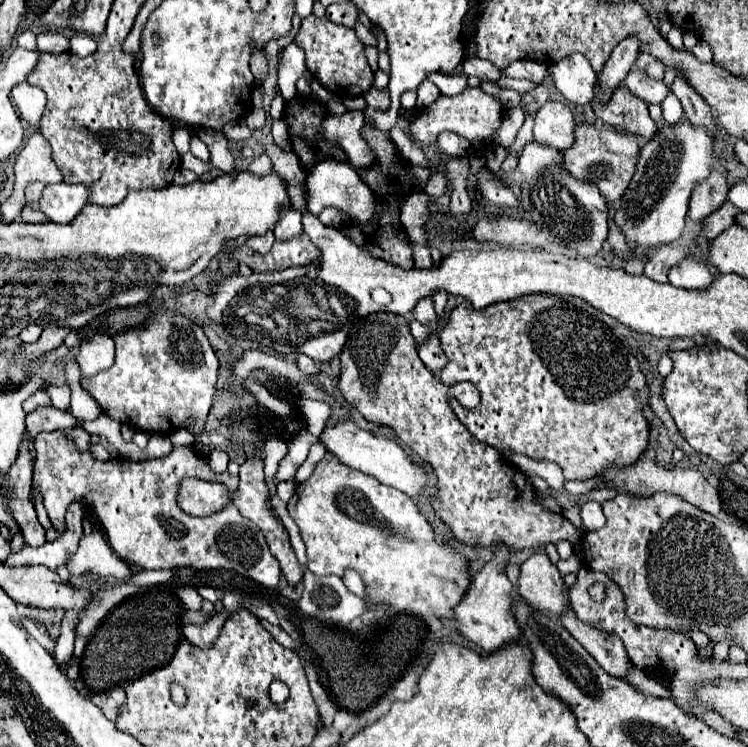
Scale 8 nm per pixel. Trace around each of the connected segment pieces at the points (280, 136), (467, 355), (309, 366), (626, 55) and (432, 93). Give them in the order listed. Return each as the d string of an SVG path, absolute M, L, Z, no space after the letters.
M280 117L278 121L272 123L272 135L274 135L276 145L280 145L280 147L288 141L288 125L286 125L284 117Z
M528 295L528 297L516 299L512 303L494 303L492 307L486 307L484 311L476 311L468 301L464 301L450 313L448 323L440 331L440 341L442 341L442 351L448 357L448 363L440 373L442 383L470 381L480 389L480 395L482 395L480 407L470 409L470 411L464 409L456 399L452 399L452 397L448 399L456 417L466 425L466 429L478 441L484 441L492 447L498 447L500 451L512 449L512 451L524 453L524 455L528 455L530 459L536 459L536 461L558 463L564 471L566 481L588 481L588 479L600 475L600 471L610 467L610 465L616 465L616 467L632 465L648 449L650 425L648 425L648 419L644 417L644 407L650 403L650 389L646 385L646 377L640 369L638 359L624 347L624 343L610 331L610 327L602 319L594 317L588 309L576 307L572 303L572 299L562 299L562 297L556 297L556 295Z
M298 355L298 361L296 361L296 365L298 365L298 369L300 369L302 373L306 373L306 375L318 373L318 367L316 367L316 363L314 363L310 357L306 357L306 355Z
M630 35L620 45L616 45L604 69L598 73L598 83L602 87L600 91L596 91L598 99L608 99L608 91L612 91L626 79L626 73L636 63L638 51L640 51L640 39L636 35Z
M424 79L420 83L420 87L418 87L418 101L416 101L416 105L418 107L428 107L428 103L432 103L436 97L438 97L438 87L432 85L428 79Z

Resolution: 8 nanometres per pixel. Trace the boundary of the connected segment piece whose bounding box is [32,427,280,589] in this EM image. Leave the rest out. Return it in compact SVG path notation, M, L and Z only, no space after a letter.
M70 427L62 431L42 431L36 435L36 463L34 463L34 481L32 481L32 501L34 493L42 495L42 503L48 511L50 521L54 523L58 533L64 533L64 515L70 503L82 503L94 509L98 521L108 533L110 545L120 559L140 569L172 569L172 567L194 567L194 569L234 569L236 573L274 589L280 577L280 565L270 555L268 545L260 529L244 519L234 505L226 505L224 511L212 513L208 517L190 517L176 505L176 485L184 477L198 477L202 481L212 481L226 485L230 491L238 487L238 477L230 477L228 473L214 475L206 463L190 449L190 447L174 447L162 459L148 459L148 461L128 461L116 458L110 461L96 461L90 453L90 437L84 435L82 427Z

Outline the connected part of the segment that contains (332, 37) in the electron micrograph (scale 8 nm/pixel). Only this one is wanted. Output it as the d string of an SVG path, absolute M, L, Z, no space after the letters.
M308 15L302 19L302 27L296 35L296 45L306 53L308 71L328 89L328 91L348 91L348 93L366 93L372 87L374 73L366 63L364 43L356 37L354 29L336 25L328 17Z

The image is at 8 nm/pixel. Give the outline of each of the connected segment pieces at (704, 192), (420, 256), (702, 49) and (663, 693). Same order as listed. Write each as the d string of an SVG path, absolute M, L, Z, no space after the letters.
M712 171L712 175L704 183L696 185L696 191L692 191L688 217L694 223L700 223L710 213L714 213L718 207L724 205L726 195L728 195L726 177L720 171Z
M416 249L414 251L414 265L420 269L428 269L434 265L430 249Z
M700 41L700 43L692 49L692 55L694 55L696 59L700 59L700 61L712 61L712 47L710 47L708 43Z
M632 667L628 683L634 683L634 687L640 689L640 691L648 691L648 693L652 693L652 695L656 695L656 697L666 697L666 699L670 699L670 691L668 691L662 683L650 679L650 677L646 675L646 671L638 671L636 667Z

